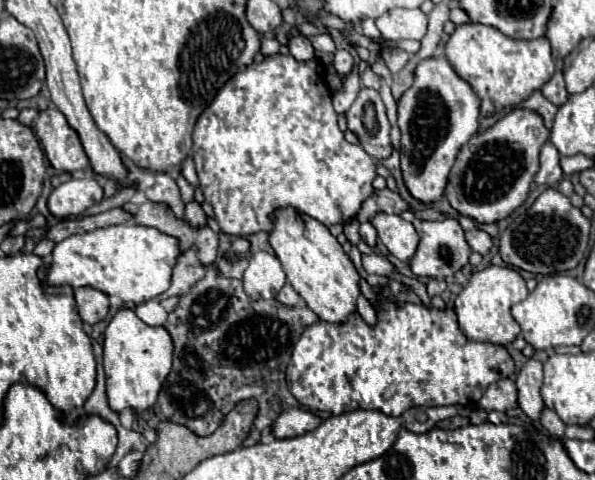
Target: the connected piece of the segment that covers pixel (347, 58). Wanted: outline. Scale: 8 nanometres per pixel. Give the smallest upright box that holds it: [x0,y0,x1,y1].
[333,49,353,75]

